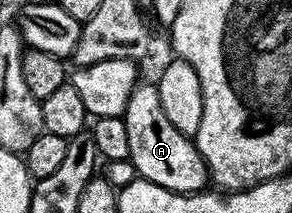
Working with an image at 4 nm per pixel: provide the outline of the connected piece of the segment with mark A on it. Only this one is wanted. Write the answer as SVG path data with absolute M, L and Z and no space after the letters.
M142 81L134 88L132 97L128 97L124 118L128 129L129 160L141 178L181 195L193 195L207 186L206 162L200 157L197 142L180 133L172 121L164 117L158 89L153 82Z

